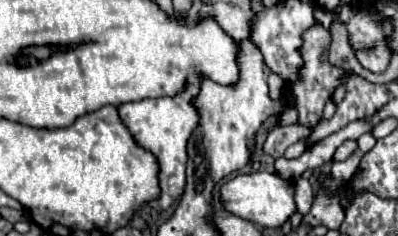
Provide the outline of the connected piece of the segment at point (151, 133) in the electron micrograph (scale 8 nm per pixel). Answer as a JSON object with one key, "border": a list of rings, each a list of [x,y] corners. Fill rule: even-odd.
{"border":[[[188,75],[186,87],[182,93],[174,97],[160,97],[160,99],[142,99],[134,103],[118,105],[118,115],[126,129],[130,131],[132,139],[146,151],[150,151],[158,161],[158,181],[160,181],[160,197],[152,199],[148,205],[156,211],[168,209],[174,199],[178,199],[186,185],[186,143],[190,139],[190,131],[198,127],[198,111],[190,107],[190,99],[198,95],[198,79]]]}

